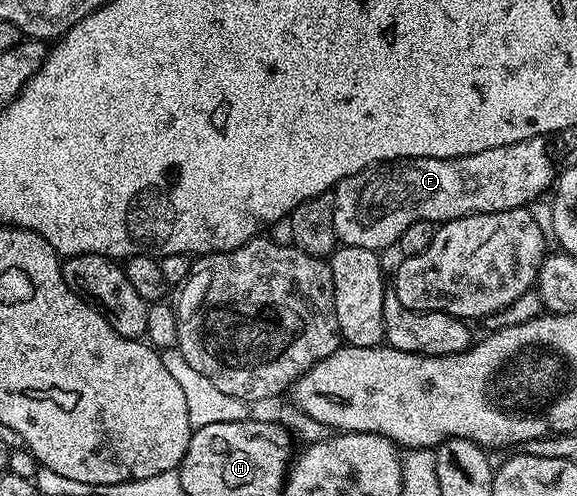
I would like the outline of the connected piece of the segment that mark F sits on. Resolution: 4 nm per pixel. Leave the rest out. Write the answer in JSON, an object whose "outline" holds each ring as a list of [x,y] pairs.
{"outline":[[[535,136],[526,142],[514,142],[508,146],[494,146],[494,150],[482,150],[482,154],[471,152],[468,156],[458,158],[412,158],[410,160],[389,160],[382,164],[374,164],[372,167],[362,170],[358,174],[350,174],[350,178],[342,178],[335,186],[336,201],[334,202],[334,230],[337,241],[341,245],[362,246],[366,250],[379,253],[380,248],[388,248],[397,243],[406,230],[406,226],[414,226],[414,222],[431,220],[433,222],[443,222],[445,220],[457,220],[463,216],[476,216],[480,212],[508,212],[511,208],[522,208],[531,205],[532,201],[539,200],[545,195],[544,191],[553,187],[558,176],[558,169],[552,165],[552,156],[548,153],[549,141],[542,136]]]}

